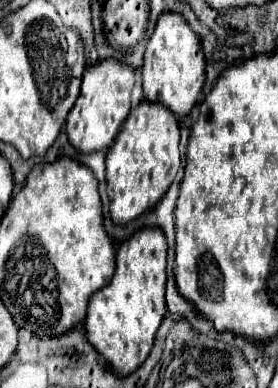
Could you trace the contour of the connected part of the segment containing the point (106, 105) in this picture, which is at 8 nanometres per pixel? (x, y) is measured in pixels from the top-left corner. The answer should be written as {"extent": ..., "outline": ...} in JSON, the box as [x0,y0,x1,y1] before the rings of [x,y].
{"extent":[65,59,135,153],"outline":[[[99,59],[95,65],[89,65],[83,73],[81,95],[77,97],[65,123],[65,133],[71,145],[83,153],[107,149],[113,143],[115,135],[119,133],[121,123],[129,115],[133,87],[135,69],[131,69],[129,65],[117,59]]]}

